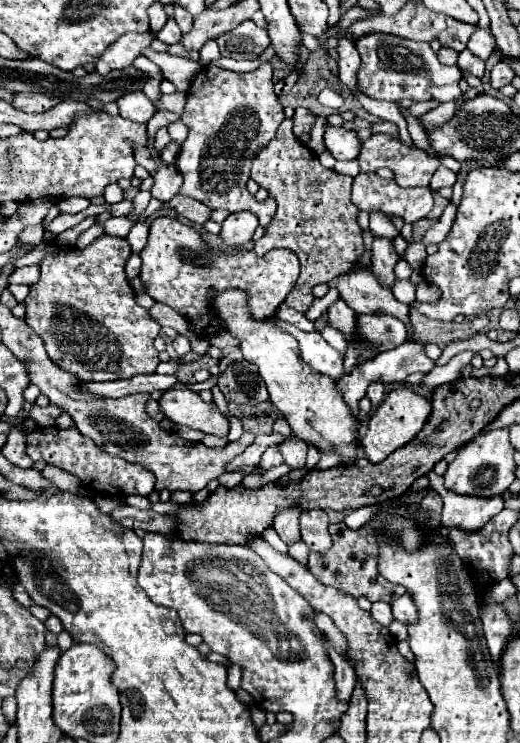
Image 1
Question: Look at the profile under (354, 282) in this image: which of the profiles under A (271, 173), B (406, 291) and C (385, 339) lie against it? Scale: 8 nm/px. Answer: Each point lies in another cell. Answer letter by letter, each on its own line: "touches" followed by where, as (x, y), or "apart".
A: touches (345, 273)
B: touches (398, 300)
C: touches (391, 317)

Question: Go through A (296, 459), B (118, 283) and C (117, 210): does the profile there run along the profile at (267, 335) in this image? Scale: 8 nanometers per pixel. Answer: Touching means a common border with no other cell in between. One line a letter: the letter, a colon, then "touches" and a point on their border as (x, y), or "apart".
A: touches (302, 439)
B: apart
C: apart

